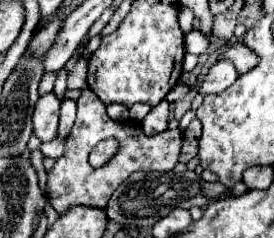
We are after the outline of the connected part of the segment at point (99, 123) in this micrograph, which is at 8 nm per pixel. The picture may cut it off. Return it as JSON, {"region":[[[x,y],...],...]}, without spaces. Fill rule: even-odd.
{"region":[[[85,88],[83,94],[77,100],[77,120],[67,136],[65,142],[65,154],[55,162],[53,170],[49,172],[47,180],[47,196],[49,202],[57,212],[67,212],[71,206],[83,204],[91,208],[105,208],[115,188],[127,180],[135,170],[145,172],[169,172],[179,160],[181,152],[181,130],[165,130],[157,136],[145,136],[139,128],[139,122],[127,120],[127,122],[115,122],[107,116],[105,104],[89,90]],[[101,140],[117,140],[119,148],[111,160],[99,168],[93,168],[89,164],[89,152],[99,144]]]}

